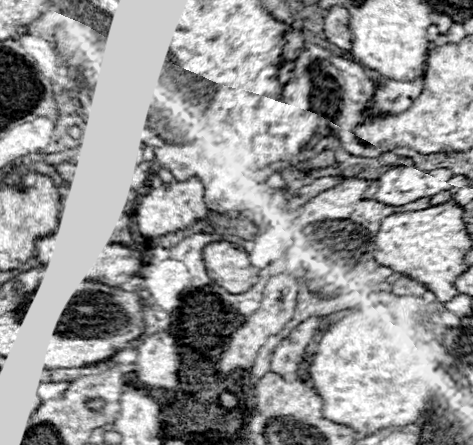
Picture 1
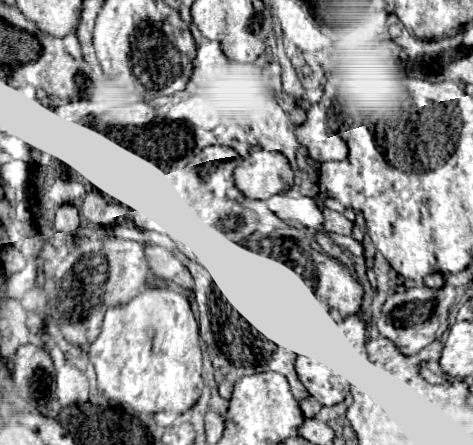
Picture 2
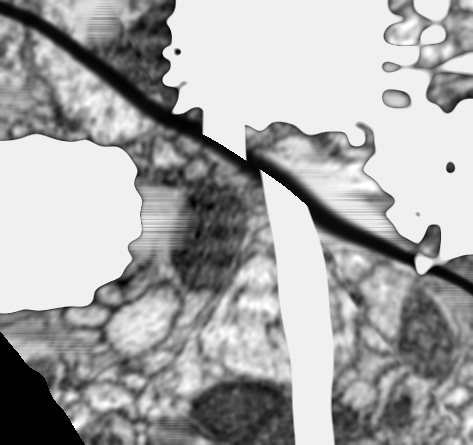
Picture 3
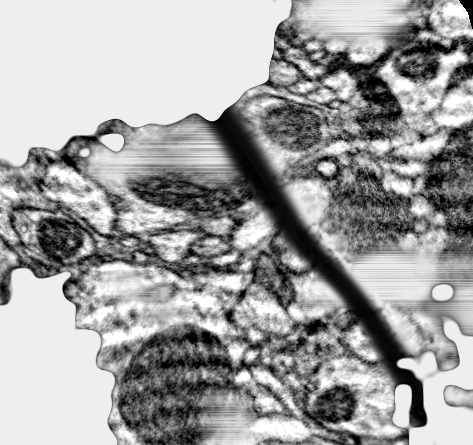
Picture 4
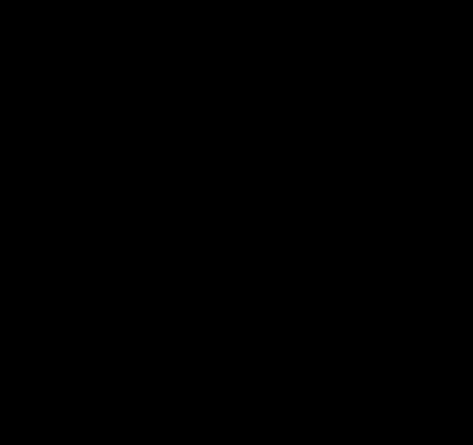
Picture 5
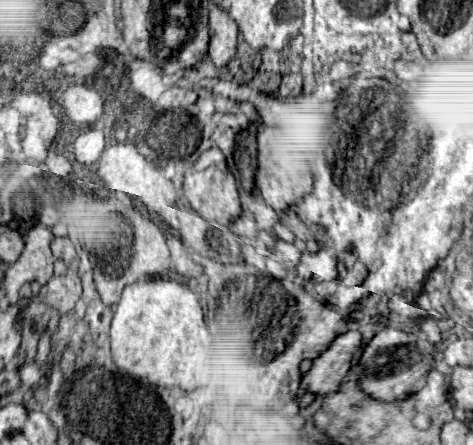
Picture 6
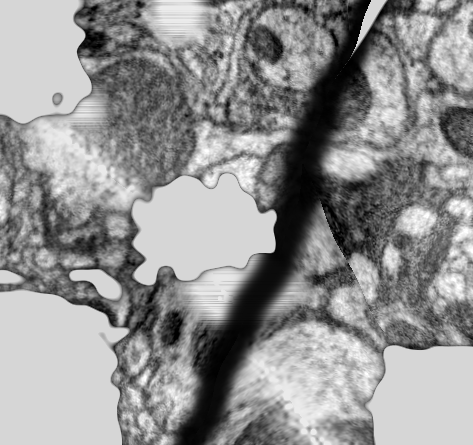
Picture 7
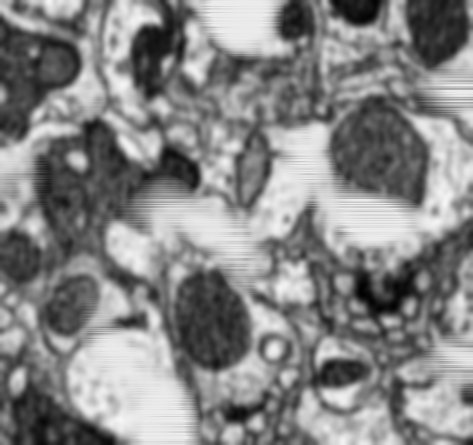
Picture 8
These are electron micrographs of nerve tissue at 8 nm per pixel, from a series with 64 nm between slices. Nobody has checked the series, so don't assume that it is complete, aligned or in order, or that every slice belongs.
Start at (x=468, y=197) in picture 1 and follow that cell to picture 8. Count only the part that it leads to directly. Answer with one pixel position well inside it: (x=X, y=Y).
(x=234, y=433)

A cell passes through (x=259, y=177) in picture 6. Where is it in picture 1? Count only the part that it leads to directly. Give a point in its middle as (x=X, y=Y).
(x=172, y=206)

